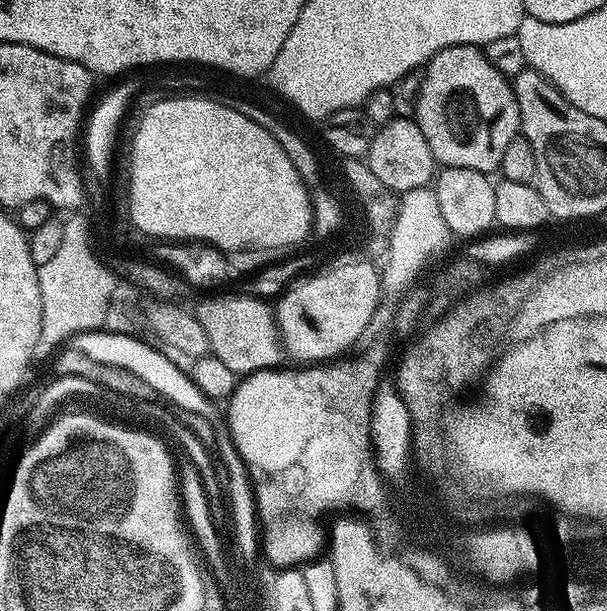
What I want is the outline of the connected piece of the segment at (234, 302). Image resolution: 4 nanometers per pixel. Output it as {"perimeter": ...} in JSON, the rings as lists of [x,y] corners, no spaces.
{"perimeter":[[[245,294],[245,296],[212,296],[194,308],[206,338],[210,338],[211,355],[222,358],[230,370],[238,374],[263,372],[265,368],[275,368],[285,359],[286,353],[280,337],[280,327],[276,313],[267,299]]]}

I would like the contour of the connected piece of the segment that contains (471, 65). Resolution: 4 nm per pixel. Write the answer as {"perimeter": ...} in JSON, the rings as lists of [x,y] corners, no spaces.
{"perimeter":[[[475,44],[450,46],[434,54],[434,58],[423,69],[424,81],[418,94],[414,119],[422,134],[426,134],[426,142],[430,142],[430,150],[437,165],[478,170],[485,174],[495,173],[502,162],[502,154],[506,154],[506,146],[510,146],[512,139],[520,132],[520,111],[509,77],[504,77],[488,61],[484,52],[487,51]]]}

